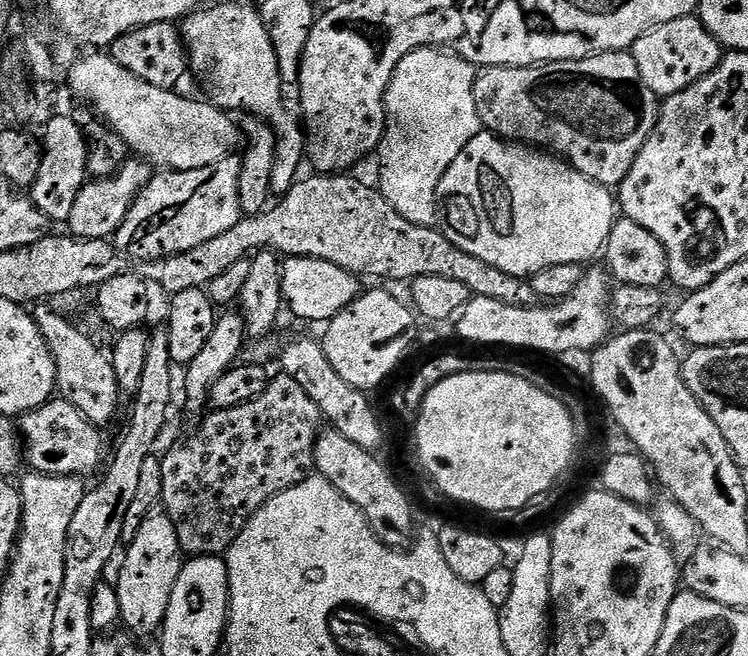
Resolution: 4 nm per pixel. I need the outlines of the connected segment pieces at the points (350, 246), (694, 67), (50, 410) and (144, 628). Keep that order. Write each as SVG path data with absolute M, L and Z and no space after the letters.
M352 174L311 175L312 176L306 177L305 180L304 177L297 179L296 183L292 185L292 189L289 192L283 193L275 203L265 208L263 212L259 212L253 216L244 216L230 230L226 230L226 234L218 234L218 238L210 238L210 242L202 242L202 246L194 246L194 250L186 250L182 254L167 256L165 260L153 260L145 263L143 265L145 272L143 272L143 275L147 277L155 287L157 284L158 287L165 288L168 294L175 294L182 290L194 290L195 288L207 289L214 282L214 278L218 278L218 274L226 274L226 270L230 270L230 266L234 266L234 262L249 259L250 254L255 253L257 250L273 250L284 258L289 256L301 256L302 258L318 258L326 262L334 262L334 266L342 266L342 270L346 270L358 278L365 278L364 276L389 276L392 280L405 280L405 282L417 280L419 276L450 278L453 282L462 282L462 286L469 288L473 296L494 298L494 302L503 302L505 306L531 308L537 303L538 297L531 279L523 276L515 276L514 274L506 274L506 270L498 270L498 266L490 266L490 262L482 262L482 258L474 258L474 254L466 254L466 250L458 250L458 246L454 246L454 242L450 242L450 238L439 227L433 226L427 228L426 226L418 226L414 222L402 218L402 214L398 214L398 210L394 210L394 206L390 206L390 202L386 202L386 198L380 193L379 187L372 185L371 188L370 185L363 184L360 180L355 180Z
M693 14L674 18L674 22L650 29L632 43L630 51L634 62L638 62L638 74L642 74L642 82L650 86L657 98L667 98L678 94L678 90L686 90L686 86L706 78L706 74L714 71L720 64L722 46L714 34L706 30L699 15Z
M51 399L25 412L19 421L18 431L26 449L27 467L33 472L45 472L47 476L88 478L96 467L99 469L105 463L104 436L100 433L103 431L90 423L68 400Z
M157 506L146 514L138 534L126 544L123 556L120 577L114 580L120 620L123 627L137 638L155 637L164 626L166 610L170 606L170 594L174 594L174 582L178 582L178 574L182 567L178 530L174 530L174 522L170 522L163 507Z

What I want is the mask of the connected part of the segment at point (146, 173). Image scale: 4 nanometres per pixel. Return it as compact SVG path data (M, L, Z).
M129 158L113 176L107 176L105 180L93 179L85 184L74 202L74 210L70 210L67 231L77 240L107 240L115 237L130 206L140 191L152 181L153 175L153 165L147 159Z

